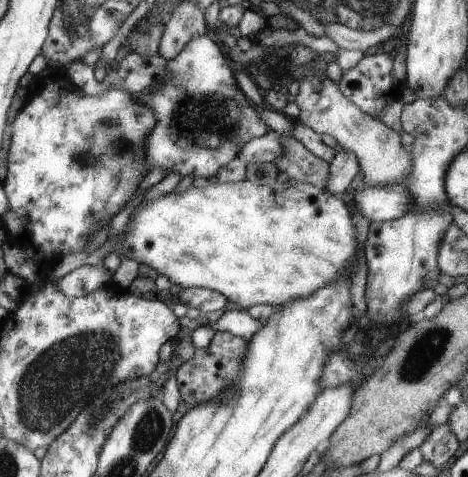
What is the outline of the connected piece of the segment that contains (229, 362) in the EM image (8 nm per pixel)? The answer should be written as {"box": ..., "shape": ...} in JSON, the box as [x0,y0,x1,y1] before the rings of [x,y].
{"box":[174,331,246,410],"shape":[[[215,331],[206,347],[195,349],[191,359],[176,364],[174,375],[179,397],[188,410],[212,400],[222,392],[222,389],[228,390],[234,383],[234,375],[238,370],[240,359],[244,357],[244,351],[246,351],[246,338]]]}

